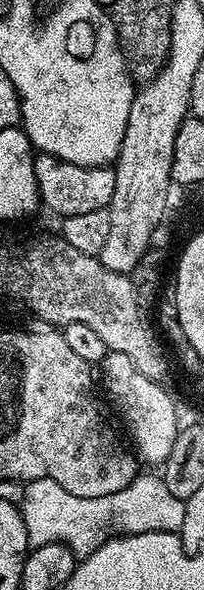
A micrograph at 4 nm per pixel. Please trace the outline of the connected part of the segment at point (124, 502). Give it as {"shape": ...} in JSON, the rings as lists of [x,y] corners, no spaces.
{"shape":[[[139,475],[124,491],[84,499],[72,495],[52,479],[36,479],[25,486],[20,500],[20,514],[31,546],[66,545],[75,558],[92,555],[112,537],[131,533],[178,533],[184,523],[186,503],[176,499],[162,482],[161,476]]]}

